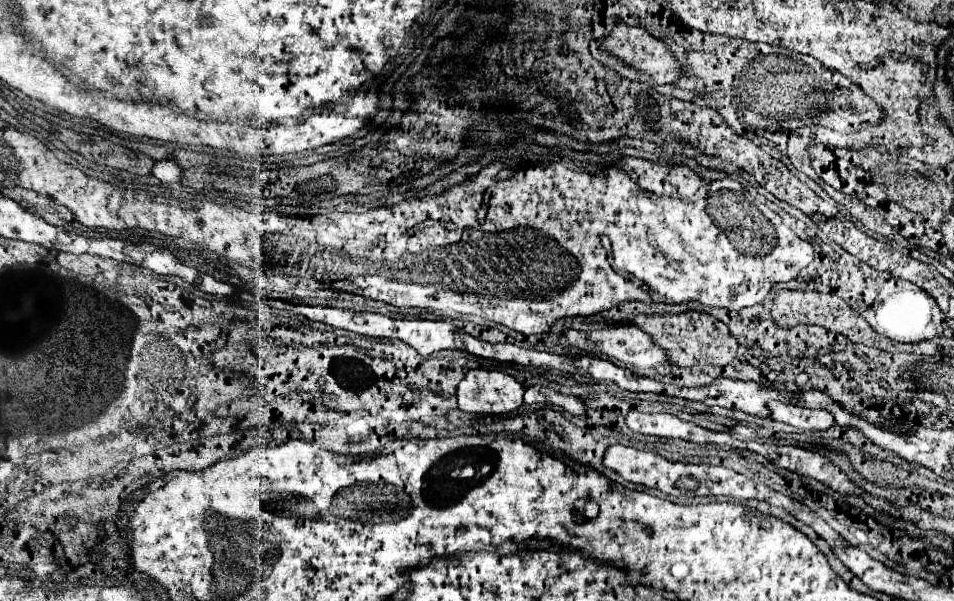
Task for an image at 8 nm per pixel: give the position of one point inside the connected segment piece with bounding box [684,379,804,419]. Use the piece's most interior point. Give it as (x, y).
(745, 396)

